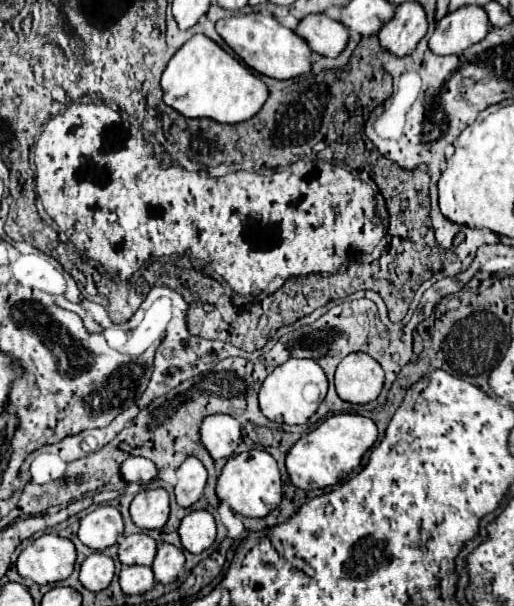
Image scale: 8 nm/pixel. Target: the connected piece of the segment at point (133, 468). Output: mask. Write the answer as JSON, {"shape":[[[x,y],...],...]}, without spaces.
{"shape":[[[128,457],[122,463],[120,471],[122,471],[122,477],[128,483],[140,483],[140,485],[152,483],[156,473],[158,473],[156,465],[150,459],[144,459],[144,457]]]}

